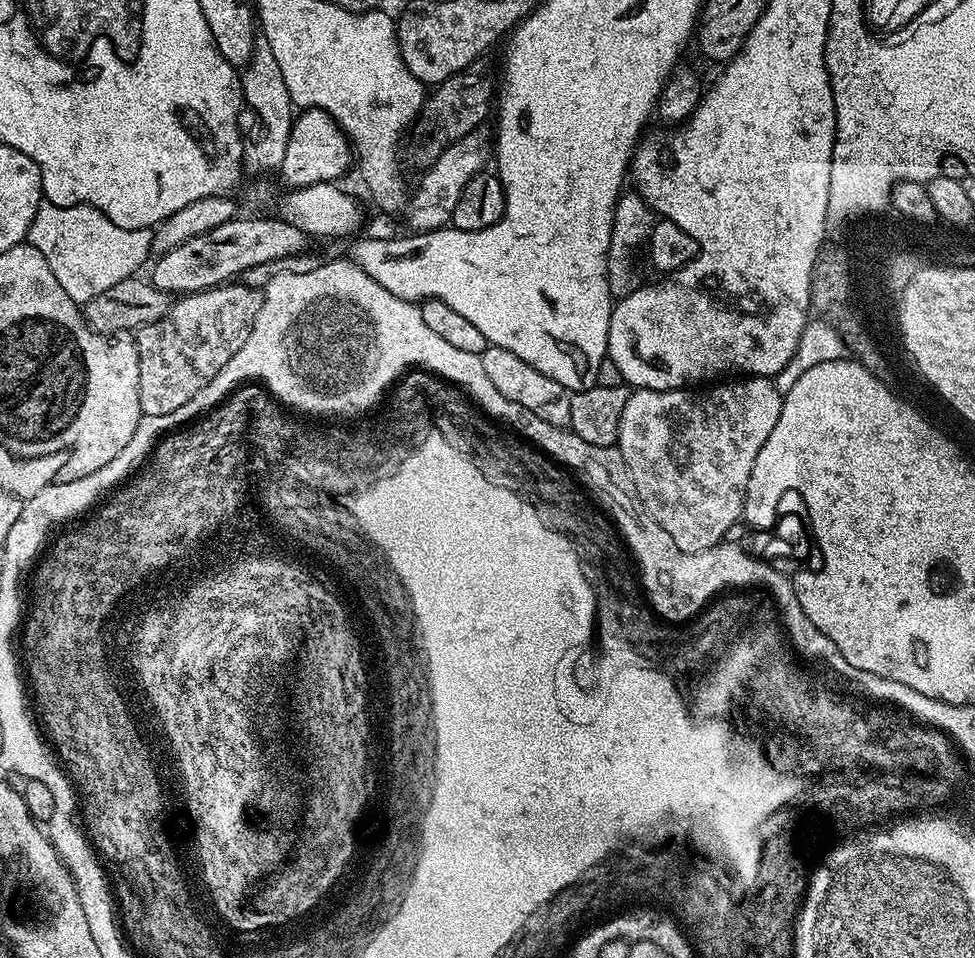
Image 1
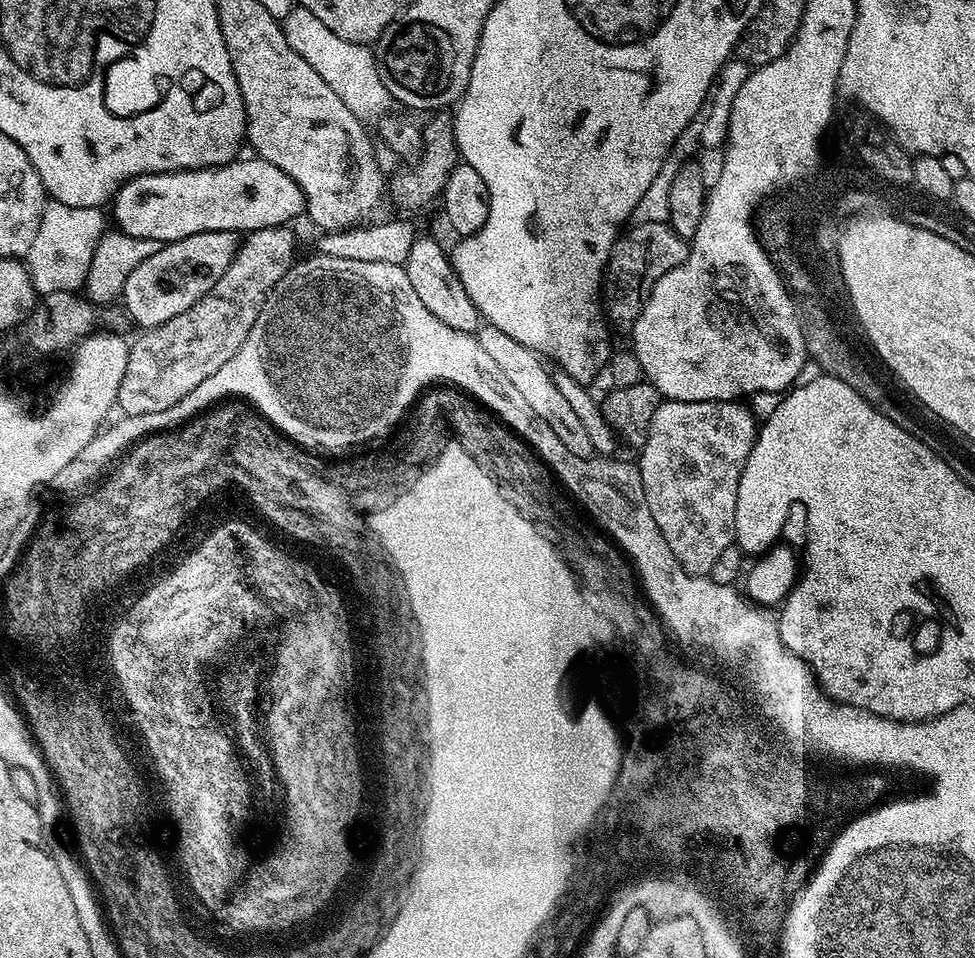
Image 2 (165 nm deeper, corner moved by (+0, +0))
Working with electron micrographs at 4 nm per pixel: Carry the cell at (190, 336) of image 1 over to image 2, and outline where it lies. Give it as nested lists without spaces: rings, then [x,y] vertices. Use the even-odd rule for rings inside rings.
[[[291,227],[263,228],[257,232],[249,232],[239,241],[235,258],[226,266],[226,274],[190,306],[190,310],[182,310],[182,314],[174,314],[170,322],[162,322],[162,326],[141,331],[141,336],[131,341],[126,358],[126,374],[122,374],[122,386],[118,386],[116,408],[125,416],[134,414],[162,414],[162,410],[170,410],[177,402],[182,402],[190,390],[206,382],[210,374],[222,370],[234,354],[246,342],[250,330],[254,330],[254,322],[258,322],[258,314],[266,302],[266,298],[282,282],[285,274],[291,270],[296,256],[296,236]]]

